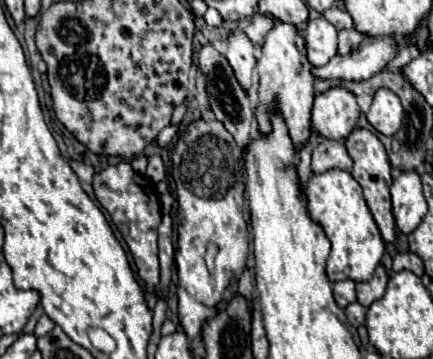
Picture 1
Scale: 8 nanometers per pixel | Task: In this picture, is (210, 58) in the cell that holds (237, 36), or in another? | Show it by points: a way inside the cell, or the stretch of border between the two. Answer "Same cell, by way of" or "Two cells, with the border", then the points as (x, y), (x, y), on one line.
Two cells, with the border (225, 56), (230, 66), (234, 69), (238, 82), (241, 82), (242, 88), (245, 88), (247, 91)

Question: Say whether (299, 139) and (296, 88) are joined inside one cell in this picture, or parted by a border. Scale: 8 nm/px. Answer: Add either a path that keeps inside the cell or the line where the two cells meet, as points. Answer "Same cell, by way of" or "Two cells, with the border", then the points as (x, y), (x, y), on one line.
Same cell, by way of (298, 113)

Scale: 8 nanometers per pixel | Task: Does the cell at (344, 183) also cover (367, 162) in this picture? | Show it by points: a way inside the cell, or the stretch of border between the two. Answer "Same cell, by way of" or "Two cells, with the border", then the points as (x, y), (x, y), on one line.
Two cells, with the border (351, 173), (352, 178), (362, 187), (366, 204), (387, 246)

